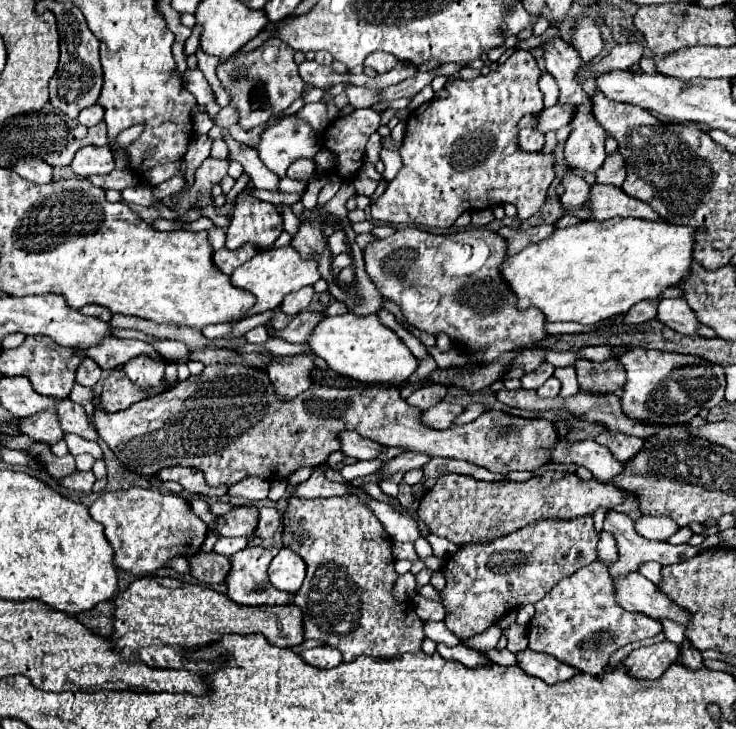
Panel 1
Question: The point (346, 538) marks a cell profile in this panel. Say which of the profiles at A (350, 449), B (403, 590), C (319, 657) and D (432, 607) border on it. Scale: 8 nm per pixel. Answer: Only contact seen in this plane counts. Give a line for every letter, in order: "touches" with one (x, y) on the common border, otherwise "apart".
A: apart
B: touches (393, 592)
C: touches (338, 650)
D: touches (416, 612)

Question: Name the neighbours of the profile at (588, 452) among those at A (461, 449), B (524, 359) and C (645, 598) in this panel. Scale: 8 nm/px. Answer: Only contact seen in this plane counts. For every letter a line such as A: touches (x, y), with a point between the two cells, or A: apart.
A: touches (553, 450)
B: apart
C: apart

